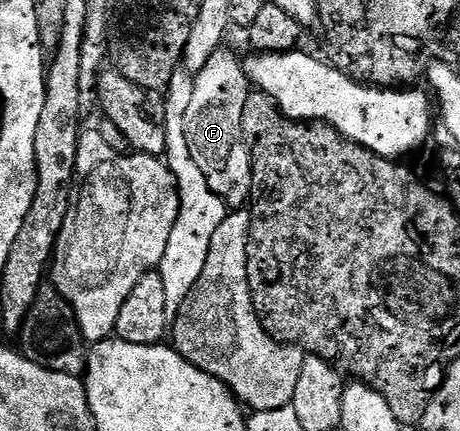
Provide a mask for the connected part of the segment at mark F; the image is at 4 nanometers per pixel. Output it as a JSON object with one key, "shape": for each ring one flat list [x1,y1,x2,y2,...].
{"shape":[[229,47,217,49,201,71,194,74,192,103,188,103,188,111,184,115,188,151,192,151,196,167,204,171,208,187,212,187,215,195,228,207,242,207,251,200,250,175,254,172,254,160,250,157,251,145,246,142,242,130,244,103,248,103,251,92,243,58,238,58]]}

